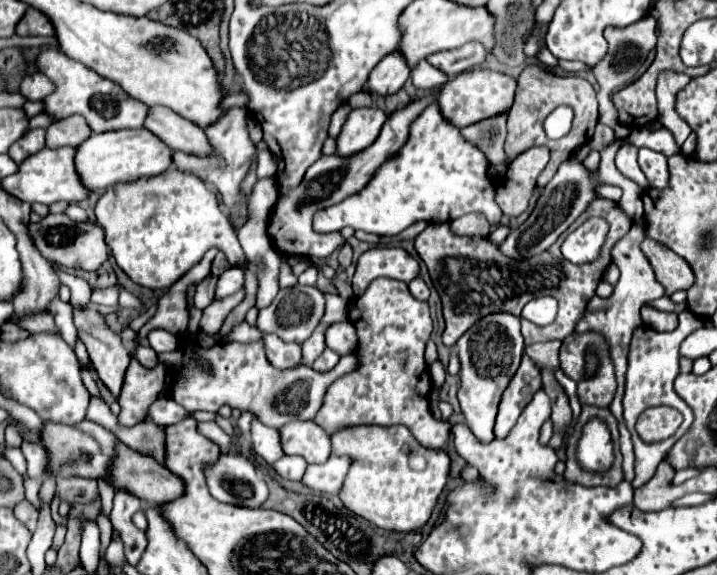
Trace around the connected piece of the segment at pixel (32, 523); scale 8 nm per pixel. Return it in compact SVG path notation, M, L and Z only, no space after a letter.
M24 500L24 502L20 502L16 508L14 508L14 516L30 530L30 532L34 532L36 530L36 520L38 520L38 510L28 502L28 500Z

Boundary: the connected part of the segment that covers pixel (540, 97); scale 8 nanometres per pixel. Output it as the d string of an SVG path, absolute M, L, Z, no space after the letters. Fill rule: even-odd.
M538 64L526 66L522 70L522 74L518 76L518 94L514 96L514 106L508 112L508 138L506 138L506 162L504 164L492 164L490 166L490 174L494 174L494 178L506 176L508 164L522 154L524 150L538 146L538 144L546 144L552 152L550 161L546 168L540 174L536 182L536 188L544 188L552 179L558 166L568 160L576 148L580 148L582 144L586 144L596 128L598 122L598 102L596 102L596 90L592 88L592 84L580 76L556 76L544 68L540 68ZM560 104L566 104L574 110L574 120L572 120L572 128L570 132L560 138L560 140L548 140L544 134L544 120L546 116L558 108Z

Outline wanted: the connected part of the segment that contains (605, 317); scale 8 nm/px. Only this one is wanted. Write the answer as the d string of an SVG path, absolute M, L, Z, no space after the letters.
M640 218L638 222L634 222L630 231L621 238L612 248L611 257L612 262L618 266L620 270L620 278L612 298L590 298L588 302L588 310L584 312L584 316L578 320L576 324L576 332L588 332L588 330L600 330L608 344L610 344L610 356L616 368L616 380L618 380L618 390L614 396L614 402L610 406L610 410L614 412L614 416L618 418L620 424L620 440L622 438L630 438L628 430L624 428L624 418L622 418L622 394L624 394L624 384L626 384L626 370L628 370L628 348L630 348L630 338L634 334L634 326L640 326L640 308L642 304L646 304L648 300L654 298L662 298L662 286L658 284L658 280L654 278L652 266L646 260L646 256L640 250L640 242L646 238L646 222L644 218Z

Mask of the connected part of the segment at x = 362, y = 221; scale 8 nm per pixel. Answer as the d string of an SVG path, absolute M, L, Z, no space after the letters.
M438 106L426 108L412 124L408 140L398 150L398 156L390 156L370 178L364 190L348 196L344 202L320 210L314 216L314 230L328 234L346 226L380 236L394 236L406 230L416 220L426 222L452 222L468 212L486 214L494 226L500 222L500 208L494 202L496 186L488 176L486 156L460 136L460 130L448 124Z

